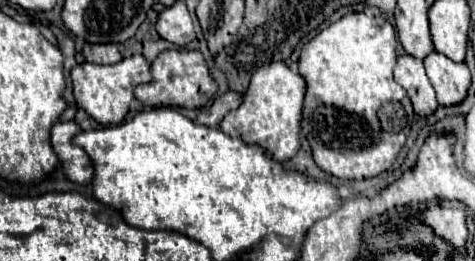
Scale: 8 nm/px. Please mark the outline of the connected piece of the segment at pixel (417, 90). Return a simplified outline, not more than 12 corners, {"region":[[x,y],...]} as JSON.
{"region":[[402,54],[394,80],[408,92],[416,114],[436,110],[436,94],[422,60]]}

